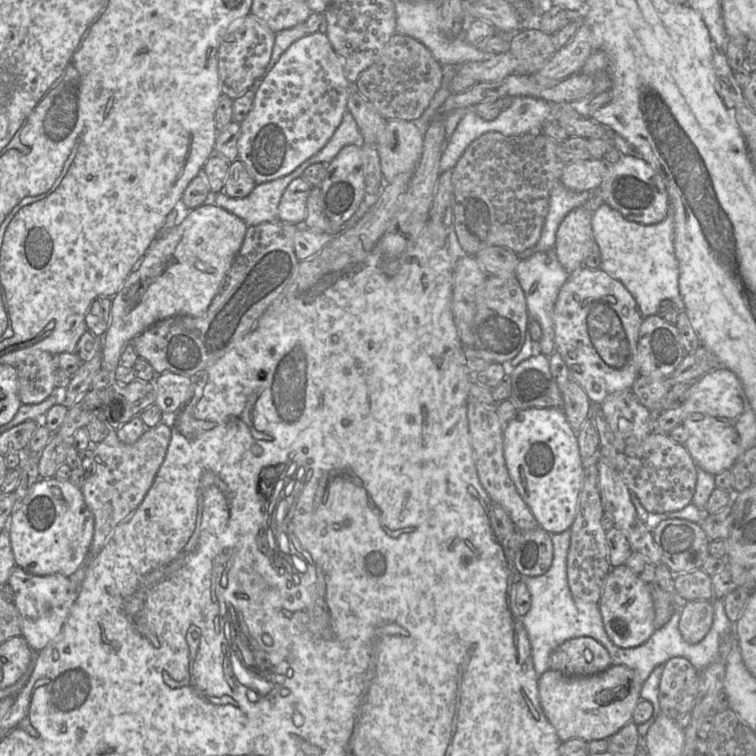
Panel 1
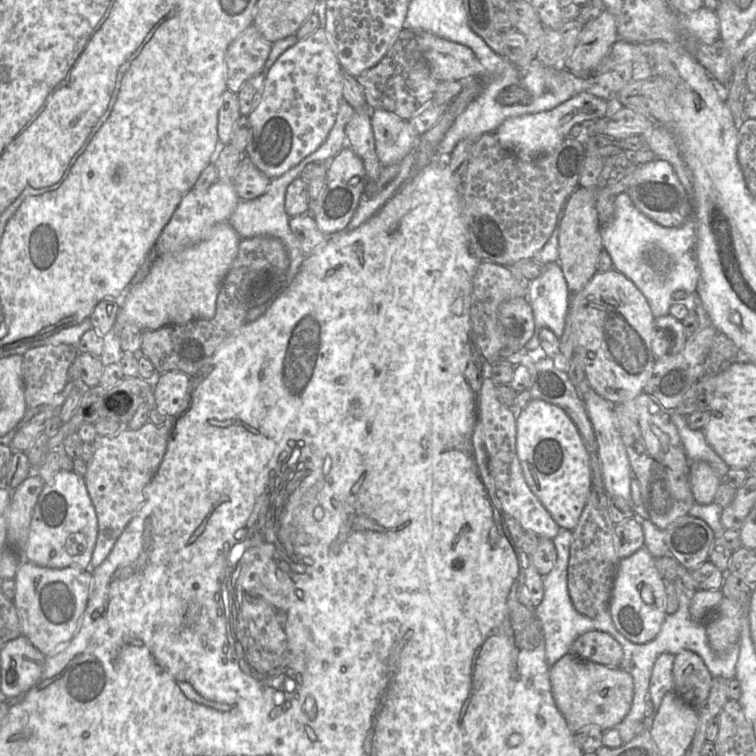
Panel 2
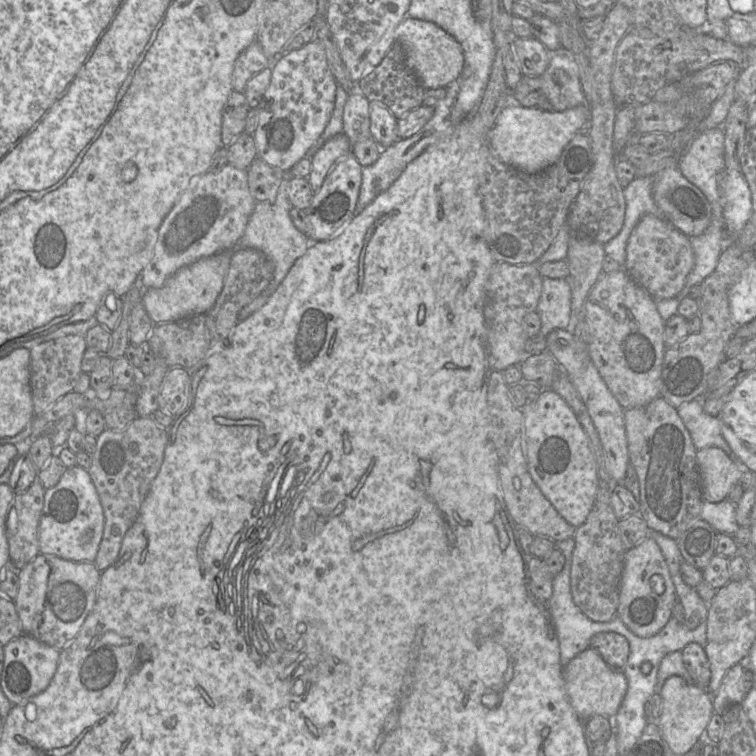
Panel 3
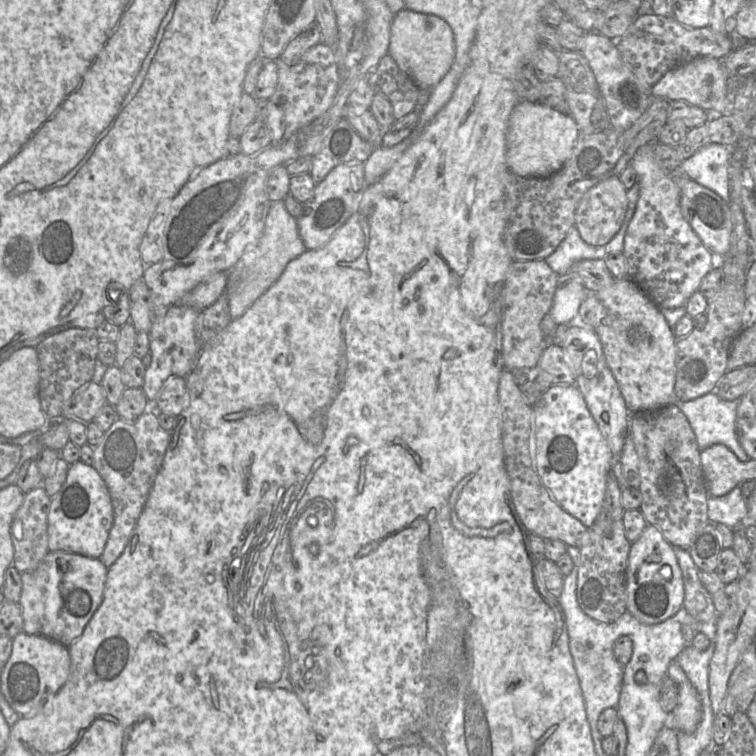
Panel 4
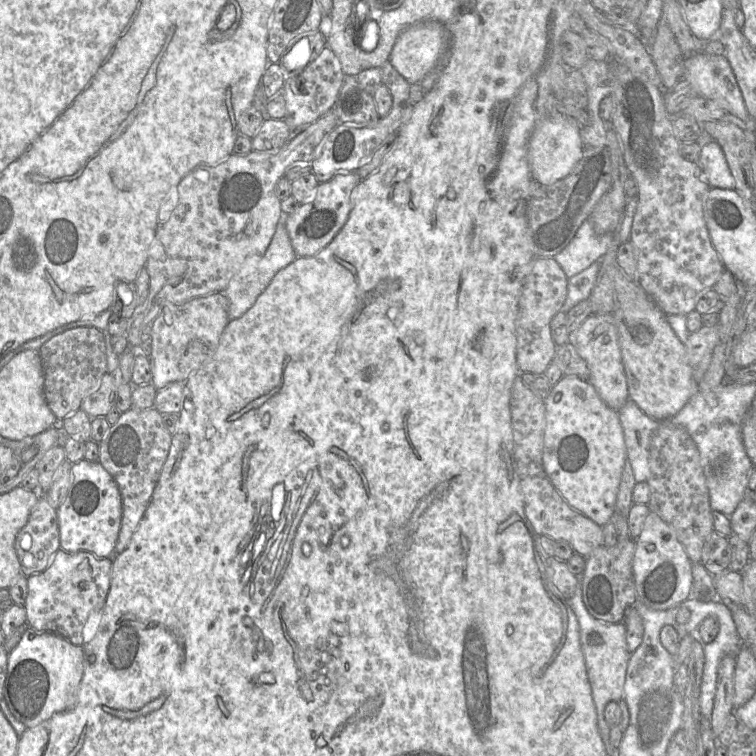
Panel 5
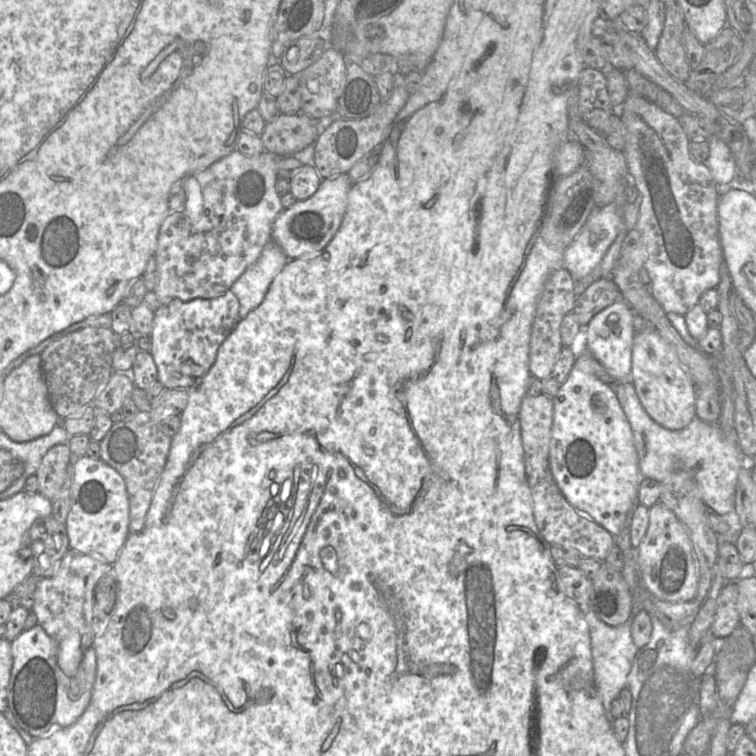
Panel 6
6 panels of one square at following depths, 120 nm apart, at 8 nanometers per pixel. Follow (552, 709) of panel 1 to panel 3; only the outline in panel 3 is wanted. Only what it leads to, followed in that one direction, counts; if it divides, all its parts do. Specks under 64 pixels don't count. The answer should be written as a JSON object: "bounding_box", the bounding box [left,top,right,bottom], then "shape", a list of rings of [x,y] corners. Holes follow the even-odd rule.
{"bounding_box":[561,647,627,721],"shape":[[[588,647],[577,654],[562,666],[561,673],[566,697],[583,721],[593,716],[613,718],[616,715],[627,692],[627,678],[622,670],[608,665],[596,649]]]}

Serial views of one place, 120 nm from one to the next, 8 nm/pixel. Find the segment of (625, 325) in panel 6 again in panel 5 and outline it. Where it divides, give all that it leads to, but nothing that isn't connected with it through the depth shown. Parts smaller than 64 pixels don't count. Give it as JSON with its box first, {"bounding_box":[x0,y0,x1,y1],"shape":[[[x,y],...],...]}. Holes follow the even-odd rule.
{"bounding_box":[571,313,629,411],"shape":[[[613,313],[591,315],[571,335],[571,343],[588,366],[588,381],[593,385],[599,397],[610,408],[618,411],[629,399],[629,392]]]}

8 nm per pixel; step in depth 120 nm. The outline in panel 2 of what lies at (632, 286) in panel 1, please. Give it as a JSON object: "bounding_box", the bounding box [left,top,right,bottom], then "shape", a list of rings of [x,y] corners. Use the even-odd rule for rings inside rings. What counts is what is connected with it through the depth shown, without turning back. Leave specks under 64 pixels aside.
{"bounding_box":[601,192,700,318],"shape":[[[627,192],[618,194],[614,205],[612,221],[601,226],[603,248],[609,254],[613,268],[631,280],[644,295],[653,316],[658,318],[668,315],[674,292],[684,291],[689,295],[696,292],[700,278],[700,269],[695,255],[696,222],[691,218],[677,227],[662,226],[639,211]],[[653,248],[662,250],[668,255],[670,261],[667,272],[657,272],[647,261],[647,254]]]}

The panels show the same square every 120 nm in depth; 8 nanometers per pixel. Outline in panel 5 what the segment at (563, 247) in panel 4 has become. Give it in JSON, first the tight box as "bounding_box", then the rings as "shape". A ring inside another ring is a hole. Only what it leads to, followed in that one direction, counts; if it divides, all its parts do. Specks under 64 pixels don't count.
{"bounding_box":[553,220,615,278],"shape":[[[586,220],[568,246],[553,258],[567,278],[572,278],[599,261],[614,242],[615,233],[598,235],[591,222]]]}

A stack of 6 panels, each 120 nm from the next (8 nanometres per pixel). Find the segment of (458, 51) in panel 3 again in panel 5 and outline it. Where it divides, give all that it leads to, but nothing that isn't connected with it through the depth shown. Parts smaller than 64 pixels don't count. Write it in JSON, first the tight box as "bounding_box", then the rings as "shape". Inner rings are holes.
{"bounding_box":[389,20,448,84],"shape":[[[425,20],[405,29],[398,36],[389,62],[410,84],[420,83],[432,70],[437,68],[448,52],[448,28],[436,20]]]}

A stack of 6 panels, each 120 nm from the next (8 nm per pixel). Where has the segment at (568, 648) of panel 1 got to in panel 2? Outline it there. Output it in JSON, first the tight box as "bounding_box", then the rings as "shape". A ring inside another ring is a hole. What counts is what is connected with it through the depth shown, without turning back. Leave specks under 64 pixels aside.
{"bounding_box":[568,630,623,667],"shape":[[[592,630],[578,636],[568,654],[575,654],[608,667],[619,667],[623,649],[608,633]]]}

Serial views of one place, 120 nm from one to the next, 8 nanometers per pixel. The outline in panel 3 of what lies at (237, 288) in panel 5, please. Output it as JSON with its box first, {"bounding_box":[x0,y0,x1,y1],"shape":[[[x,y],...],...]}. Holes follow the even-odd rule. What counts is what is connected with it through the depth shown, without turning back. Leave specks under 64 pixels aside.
{"bounding_box":[237,174,311,288],"shape":[[[286,174],[274,198],[255,203],[245,231],[238,242],[237,248],[258,250],[271,262],[273,276],[266,288],[279,286],[295,261],[306,252],[311,243],[306,234],[297,229],[290,218],[291,204],[287,194],[289,178],[290,176]]]}

